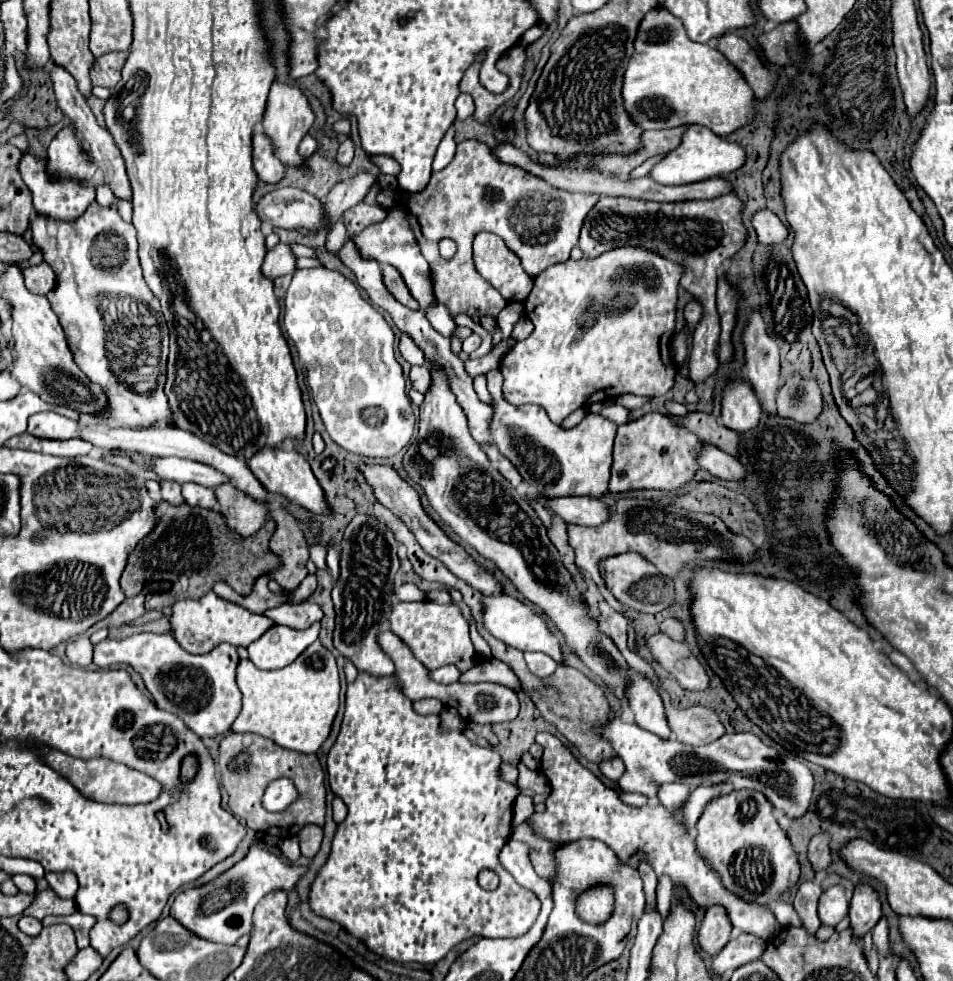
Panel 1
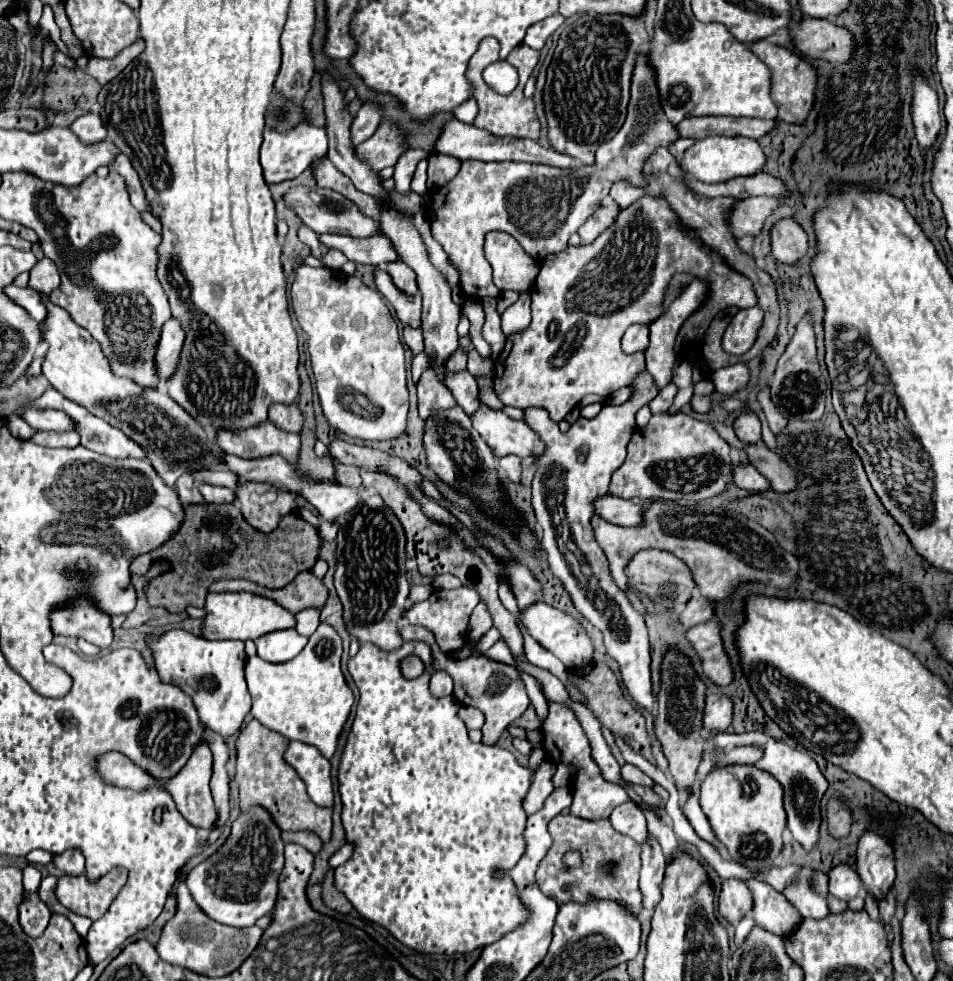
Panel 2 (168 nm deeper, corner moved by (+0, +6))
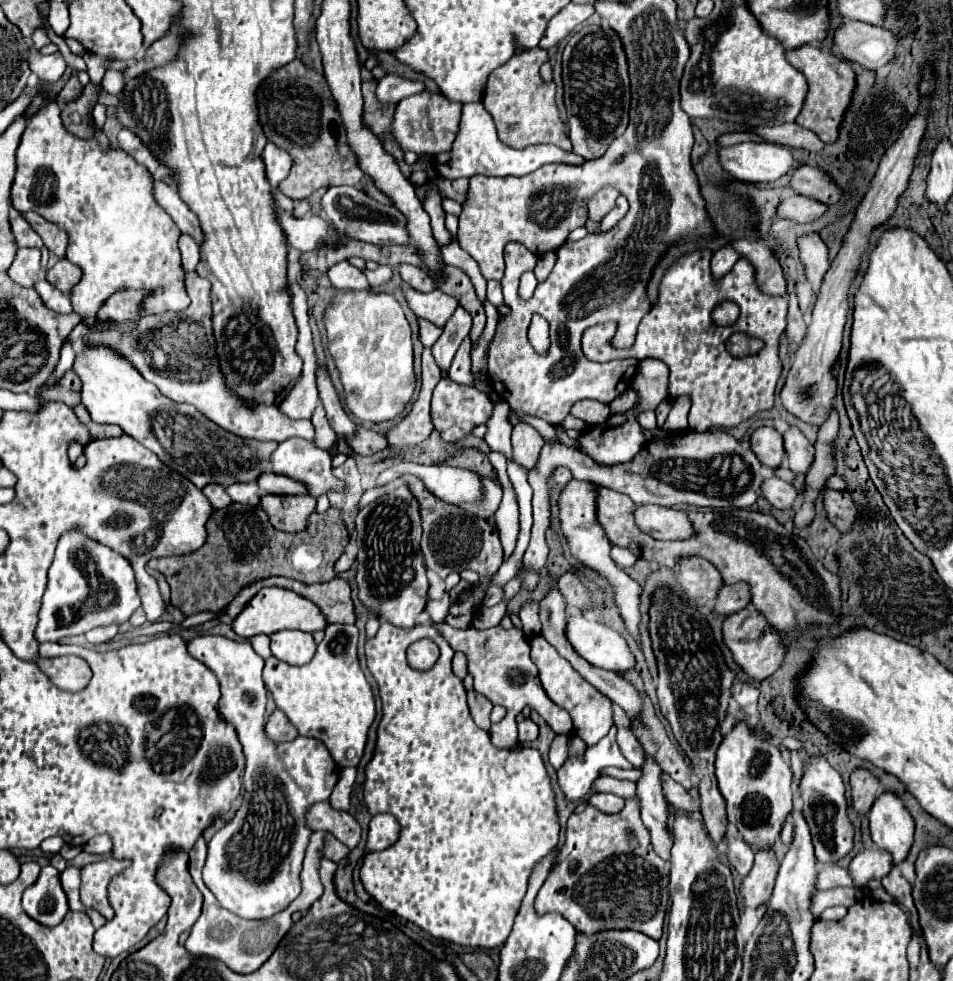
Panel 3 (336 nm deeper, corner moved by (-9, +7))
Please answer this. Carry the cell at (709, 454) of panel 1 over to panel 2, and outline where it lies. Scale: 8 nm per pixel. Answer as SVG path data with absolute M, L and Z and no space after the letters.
M736 466L734 484L738 488L744 488L744 490L750 490L750 492L756 492L756 494L770 490L770 482L752 466Z

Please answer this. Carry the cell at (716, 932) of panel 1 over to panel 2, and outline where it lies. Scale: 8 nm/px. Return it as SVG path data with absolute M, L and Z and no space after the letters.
M730 878L722 882L720 892L720 914L728 924L740 922L744 916L752 912L752 892L748 890L746 882L740 878Z

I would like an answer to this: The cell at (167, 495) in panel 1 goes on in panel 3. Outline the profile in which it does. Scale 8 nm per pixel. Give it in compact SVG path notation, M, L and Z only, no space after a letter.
M217 483L205 485L201 491L205 493L205 497L211 501L211 505L213 505L215 509L223 509L223 507L231 505L231 499L229 499L229 495L225 493L225 487L223 487L223 485L217 485Z

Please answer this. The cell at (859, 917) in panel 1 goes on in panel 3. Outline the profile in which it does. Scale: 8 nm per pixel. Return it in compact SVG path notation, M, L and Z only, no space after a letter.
M881 793L869 811L871 839L881 851L891 853L893 865L899 865L913 845L913 817L893 793Z

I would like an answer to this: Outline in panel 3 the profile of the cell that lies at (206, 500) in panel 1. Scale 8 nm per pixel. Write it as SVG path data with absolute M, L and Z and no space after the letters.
M233 483L233 485L225 487L225 491L229 493L231 501L235 501L235 503L257 505L259 497L261 497L261 489L257 487L257 483Z

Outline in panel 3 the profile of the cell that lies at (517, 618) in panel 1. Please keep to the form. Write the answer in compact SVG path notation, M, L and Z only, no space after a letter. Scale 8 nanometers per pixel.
M567 615L565 637L571 641L575 653L593 667L625 671L635 665L625 639L599 621L585 619L583 615Z

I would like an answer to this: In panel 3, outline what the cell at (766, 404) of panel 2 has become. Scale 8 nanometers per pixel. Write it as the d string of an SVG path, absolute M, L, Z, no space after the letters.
M789 427L783 439L785 439L787 457L789 457L789 469L793 473L807 473L815 455L813 445L805 439L805 435L797 427Z

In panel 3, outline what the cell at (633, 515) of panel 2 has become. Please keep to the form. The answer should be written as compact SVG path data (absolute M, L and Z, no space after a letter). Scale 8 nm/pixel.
M639 505L633 511L633 517L637 527L653 539L687 539L693 533L687 515L669 507Z

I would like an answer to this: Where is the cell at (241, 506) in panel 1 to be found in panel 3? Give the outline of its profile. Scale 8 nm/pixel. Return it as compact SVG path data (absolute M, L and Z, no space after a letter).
M263 495L259 505L269 515L273 527L285 533L303 531L307 517L315 511L311 495Z

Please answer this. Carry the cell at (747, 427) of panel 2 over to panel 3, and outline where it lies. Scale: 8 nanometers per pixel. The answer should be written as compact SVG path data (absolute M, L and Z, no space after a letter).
M759 427L751 435L751 449L763 465L775 469L783 459L783 437L773 427Z

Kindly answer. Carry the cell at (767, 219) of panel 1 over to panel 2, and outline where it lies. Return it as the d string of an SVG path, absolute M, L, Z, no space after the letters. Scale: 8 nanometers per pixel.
M794 218L780 220L772 228L772 254L780 264L796 264L808 252L808 236Z

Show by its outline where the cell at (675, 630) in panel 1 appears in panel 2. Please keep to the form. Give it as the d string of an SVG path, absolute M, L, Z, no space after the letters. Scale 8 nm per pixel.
M694 596L688 602L686 610L680 614L680 622L684 628L692 628L692 626L708 622L712 618L714 618L714 604L704 596Z

